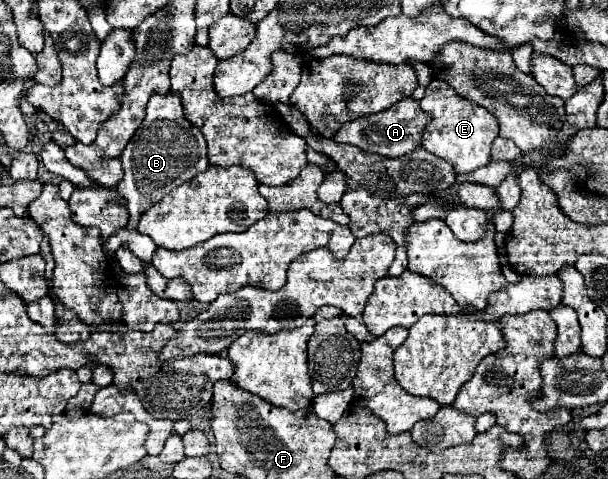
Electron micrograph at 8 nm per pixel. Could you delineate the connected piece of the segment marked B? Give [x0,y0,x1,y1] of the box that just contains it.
[117,90,209,228]

